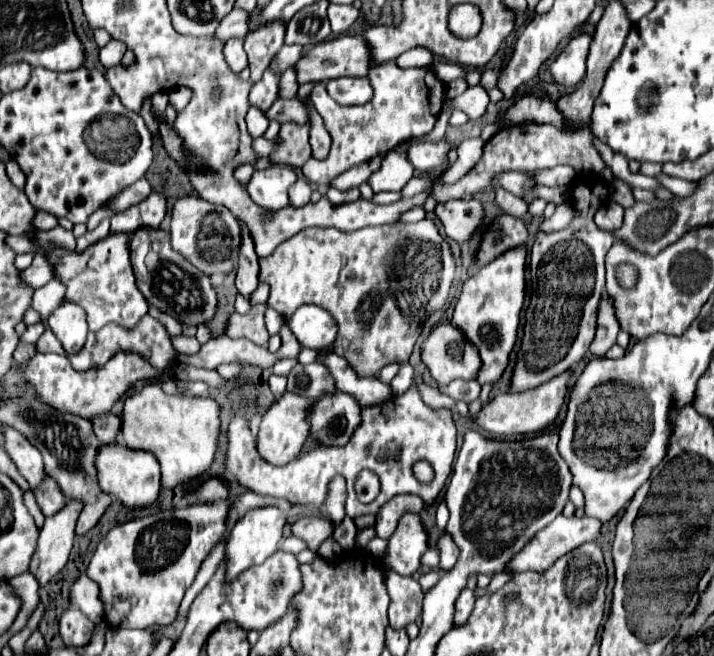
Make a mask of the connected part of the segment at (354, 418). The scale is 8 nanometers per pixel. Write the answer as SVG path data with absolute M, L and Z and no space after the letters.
M337 391L321 397L309 415L311 437L317 443L345 445L361 425L361 405L349 393Z

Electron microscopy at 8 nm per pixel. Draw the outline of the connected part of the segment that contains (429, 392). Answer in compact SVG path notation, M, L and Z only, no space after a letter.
M433 387L423 389L423 401L425 401L429 407L433 407L433 409L441 409L441 407L453 409L453 405L455 405L455 401L451 401L447 395L439 393L439 391L433 389Z

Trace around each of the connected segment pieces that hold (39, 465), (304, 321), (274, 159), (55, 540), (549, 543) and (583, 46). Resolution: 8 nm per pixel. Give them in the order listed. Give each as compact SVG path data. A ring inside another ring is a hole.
M13 429L3 431L1 443L7 449L9 457L13 459L13 463L17 465L19 473L31 485L31 489L37 489L43 483L43 479L47 477L41 451L37 451L37 447L31 445L25 435L21 435L19 431L13 431Z
M317 305L299 307L293 319L287 319L287 327L295 333L303 347L327 349L337 337L337 323L333 315Z
M285 123L279 129L279 141L275 151L269 155L271 163L285 163L293 167L301 167L311 157L309 145L309 125L301 127L297 123Z
M67 501L65 511L59 511L57 515L45 519L37 551L29 565L29 571L35 575L41 587L45 587L65 567L69 559L75 537L75 517L79 511L81 503Z
M559 515L549 527L545 527L545 531L539 531L533 537L533 543L529 543L529 547L525 547L521 553L517 553L503 571L515 575L515 573L523 573L523 571L535 571L535 573L545 573L559 557L563 557L565 553L573 551L575 547L587 543L587 541L597 541L601 533L601 523L597 523L597 519L591 517L563 517Z
M577 35L573 37L565 49L549 63L549 69L553 73L553 81L557 85L575 87L585 77L585 59L589 53L589 35Z

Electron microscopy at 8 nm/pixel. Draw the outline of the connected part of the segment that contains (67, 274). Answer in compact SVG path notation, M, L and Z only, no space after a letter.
M109 233L105 239L89 245L81 253L57 247L37 251L43 251L47 261L55 267L55 277L59 277L67 287L63 301L81 305L85 309L87 323L93 333L109 323L117 323L123 329L135 329L147 313L147 301L135 285L133 267L129 263L127 233Z

